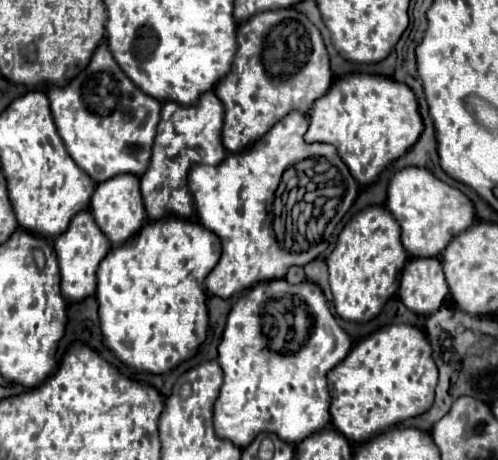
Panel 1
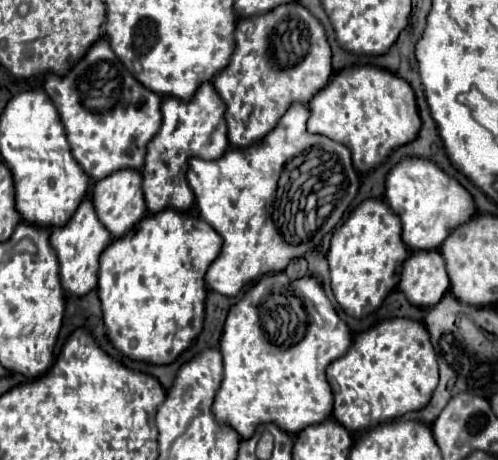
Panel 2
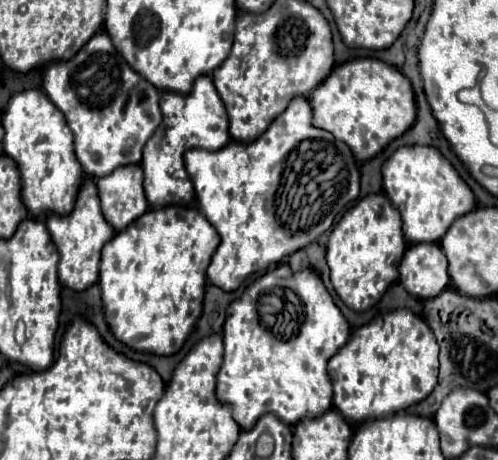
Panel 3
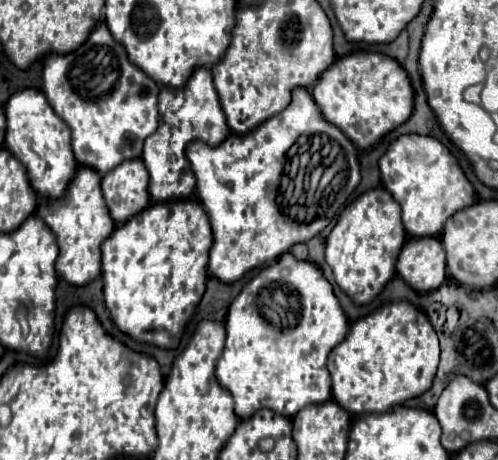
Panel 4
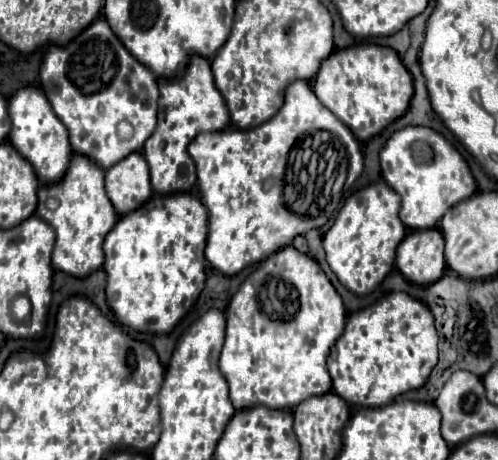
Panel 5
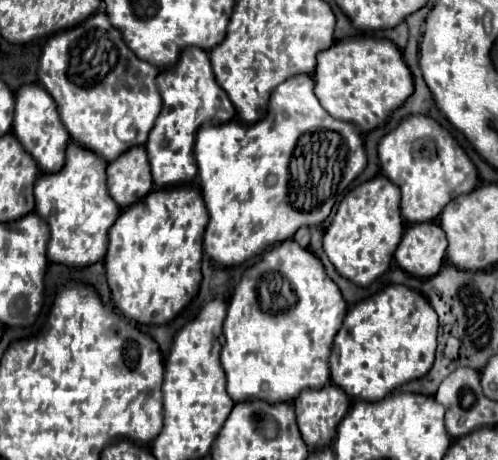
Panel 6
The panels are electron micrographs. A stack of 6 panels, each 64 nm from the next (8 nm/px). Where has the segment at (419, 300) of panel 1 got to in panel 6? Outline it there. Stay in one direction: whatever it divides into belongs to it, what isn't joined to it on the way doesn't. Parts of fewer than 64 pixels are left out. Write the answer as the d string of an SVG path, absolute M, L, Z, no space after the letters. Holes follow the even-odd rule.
M438 222L408 224L394 258L402 270L428 278L442 268L446 246L446 234Z

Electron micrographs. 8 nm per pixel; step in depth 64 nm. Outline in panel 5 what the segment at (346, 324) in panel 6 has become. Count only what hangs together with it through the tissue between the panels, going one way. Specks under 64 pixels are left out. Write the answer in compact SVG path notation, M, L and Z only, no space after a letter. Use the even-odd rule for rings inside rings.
M390 292L376 304L348 314L342 336L330 350L332 390L352 406L384 406L398 394L420 388L438 362L434 316L406 292Z

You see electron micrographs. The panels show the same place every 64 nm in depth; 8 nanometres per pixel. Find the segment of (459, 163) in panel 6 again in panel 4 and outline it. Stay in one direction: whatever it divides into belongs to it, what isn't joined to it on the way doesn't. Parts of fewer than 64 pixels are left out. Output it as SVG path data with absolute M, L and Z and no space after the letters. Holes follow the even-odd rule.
M402 134L392 140L380 158L380 172L384 188L402 206L402 222L410 236L440 236L444 222L456 210L476 202L476 192L456 156L432 136Z

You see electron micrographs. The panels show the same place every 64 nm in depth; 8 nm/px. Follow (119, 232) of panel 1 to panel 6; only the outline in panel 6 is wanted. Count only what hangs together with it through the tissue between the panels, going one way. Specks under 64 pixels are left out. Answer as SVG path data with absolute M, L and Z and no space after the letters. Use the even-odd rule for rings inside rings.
M132 146L122 152L108 164L106 172L110 196L120 208L142 200L154 188L144 146Z

